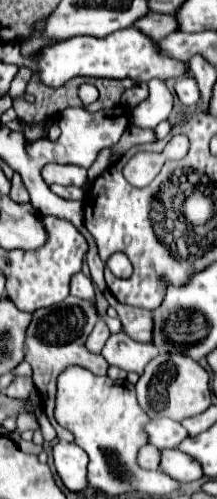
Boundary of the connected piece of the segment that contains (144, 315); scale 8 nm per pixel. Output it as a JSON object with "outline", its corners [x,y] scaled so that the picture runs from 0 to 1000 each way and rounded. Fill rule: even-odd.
{"outline":[[[493,579],[484,587],[484,599],[502,603],[502,611],[539,623],[558,647],[567,647],[567,663],[604,675],[604,679],[631,679],[631,683],[668,683],[687,687],[696,683],[696,663],[705,663],[705,639],[696,639],[696,623],[677,619],[650,619],[650,615],[604,615],[604,611],[567,611],[530,599],[530,591]]]}

